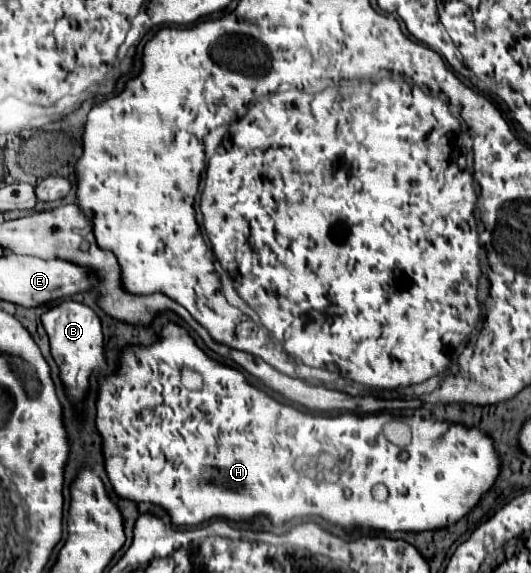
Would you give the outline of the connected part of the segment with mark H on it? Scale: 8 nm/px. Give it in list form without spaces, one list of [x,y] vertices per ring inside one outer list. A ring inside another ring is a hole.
[[[168,324],[160,330],[160,338],[158,338],[158,344],[152,344],[150,348],[144,348],[144,346],[134,346],[134,348],[126,348],[122,354],[120,354],[120,368],[114,376],[110,378],[104,378],[100,380],[100,394],[98,394],[98,402],[96,402],[96,428],[102,436],[102,450],[104,450],[104,458],[106,458],[106,472],[108,472],[108,478],[116,490],[118,496],[122,498],[128,498],[128,500],[134,500],[134,502],[152,502],[152,504],[158,504],[162,508],[166,508],[172,516],[172,522],[178,524],[178,526],[198,526],[202,524],[204,520],[212,520],[212,518],[230,518],[230,520],[252,520],[256,516],[268,516],[276,526],[282,526],[284,522],[292,520],[292,518],[306,518],[306,516],[322,516],[322,518],[328,518],[330,522],[338,524],[340,528],[352,532],[356,526],[368,526],[368,528],[374,528],[374,530],[384,530],[384,532],[424,532],[424,530],[438,530],[438,528],[444,528],[444,526],[450,526],[454,524],[456,520],[460,520],[464,514],[468,514],[472,510],[472,506],[476,506],[476,502],[480,500],[480,494],[488,492],[488,488],[492,488],[492,482],[496,480],[496,474],[500,470],[500,460],[496,458],[496,450],[492,446],[492,440],[490,438],[484,438],[484,434],[480,430],[470,430],[466,426],[460,426],[460,424],[448,424],[448,422],[426,422],[426,420],[420,420],[420,418],[414,418],[412,420],[412,440],[408,446],[404,446],[404,460],[402,460],[402,448],[390,444],[386,440],[386,434],[384,434],[384,424],[388,420],[388,414],[372,414],[372,416],[356,416],[356,414],[338,414],[338,416],[310,416],[310,414],[304,414],[300,410],[296,410],[294,406],[290,404],[282,404],[282,402],[276,402],[268,391],[260,388],[260,386],[252,386],[244,380],[244,376],[234,370],[234,368],[228,368],[228,366],[222,366],[214,360],[210,360],[198,346],[196,342],[188,336],[188,332],[176,324]],[[184,368],[192,368],[196,372],[200,372],[204,376],[204,388],[198,390],[198,392],[192,392],[188,390],[184,384],[178,384],[178,376],[176,374],[182,374]],[[383,432],[384,438],[384,466],[368,466],[366,472],[362,472],[360,464],[354,464],[356,458],[360,458],[360,448],[362,448],[362,442],[368,442],[368,438],[376,442],[378,434]],[[344,444],[344,450],[346,450],[346,458],[350,460],[350,464],[346,466],[346,458],[344,462],[338,460],[340,464],[336,464],[332,470],[326,470],[324,462],[320,460],[320,452],[326,452],[326,454],[332,454],[334,456],[334,450],[340,450]],[[350,476],[356,476],[360,478],[360,482],[350,482]],[[370,478],[392,478],[392,482],[380,482],[380,480],[370,480]],[[376,484],[384,484],[386,490],[388,490],[388,498],[386,500],[376,500],[374,494],[372,494],[372,488]]]

